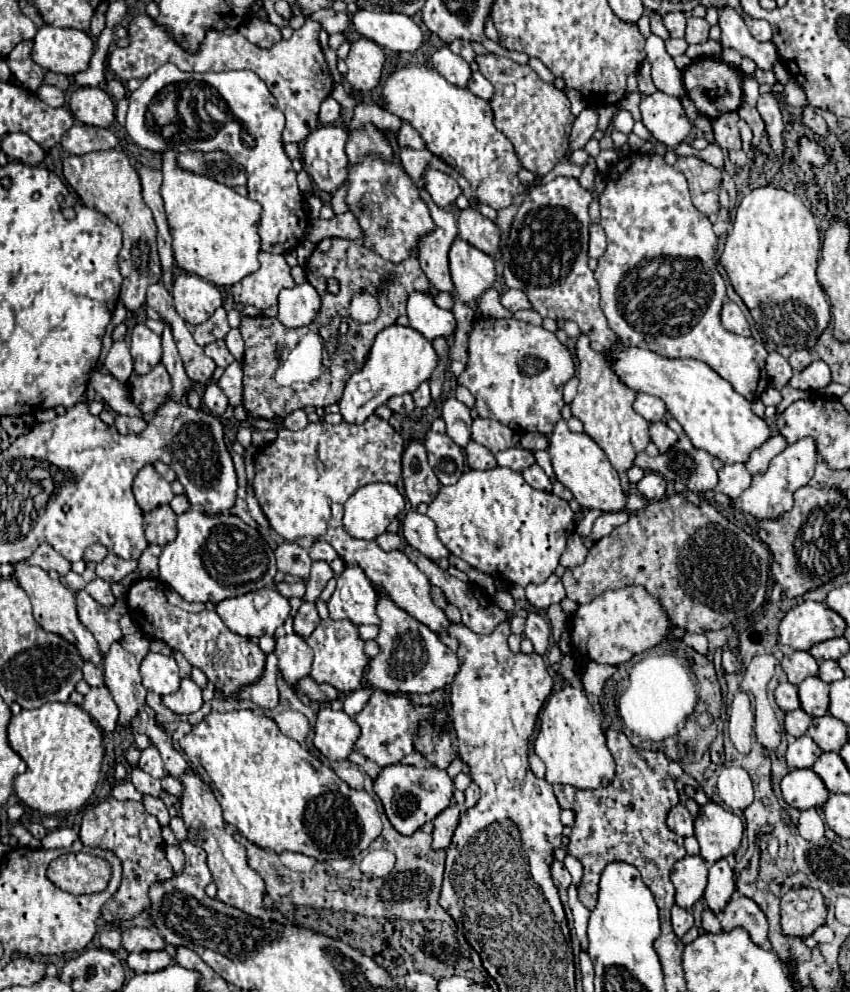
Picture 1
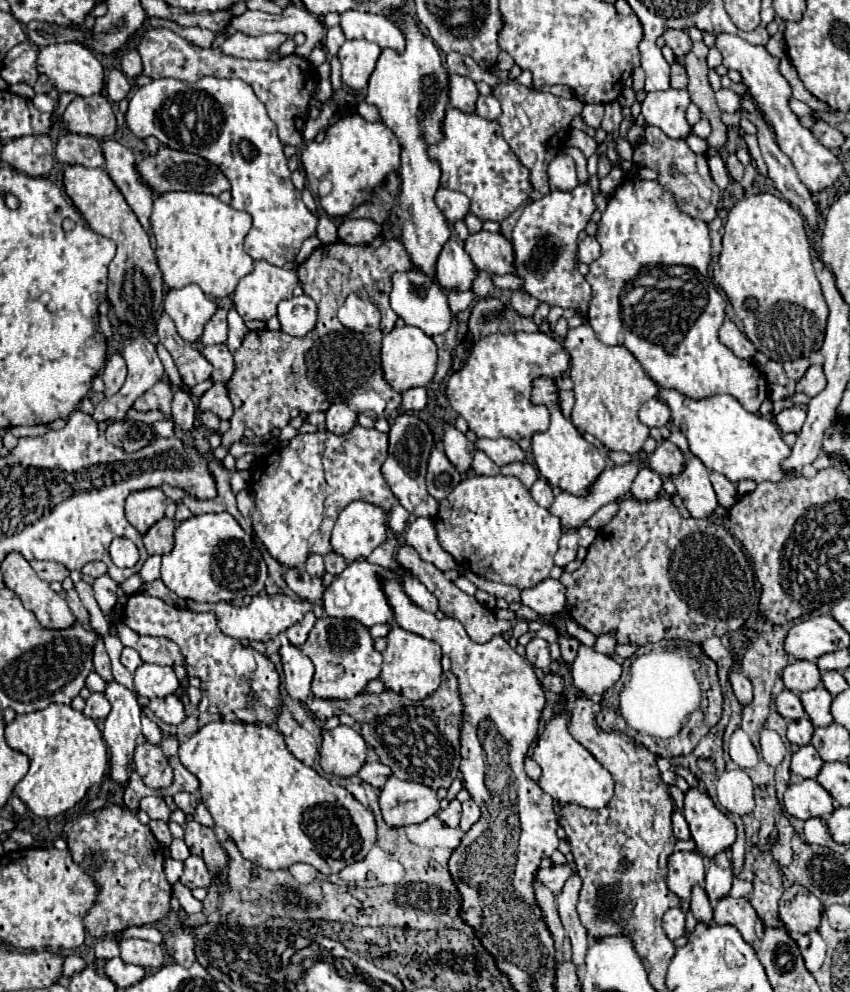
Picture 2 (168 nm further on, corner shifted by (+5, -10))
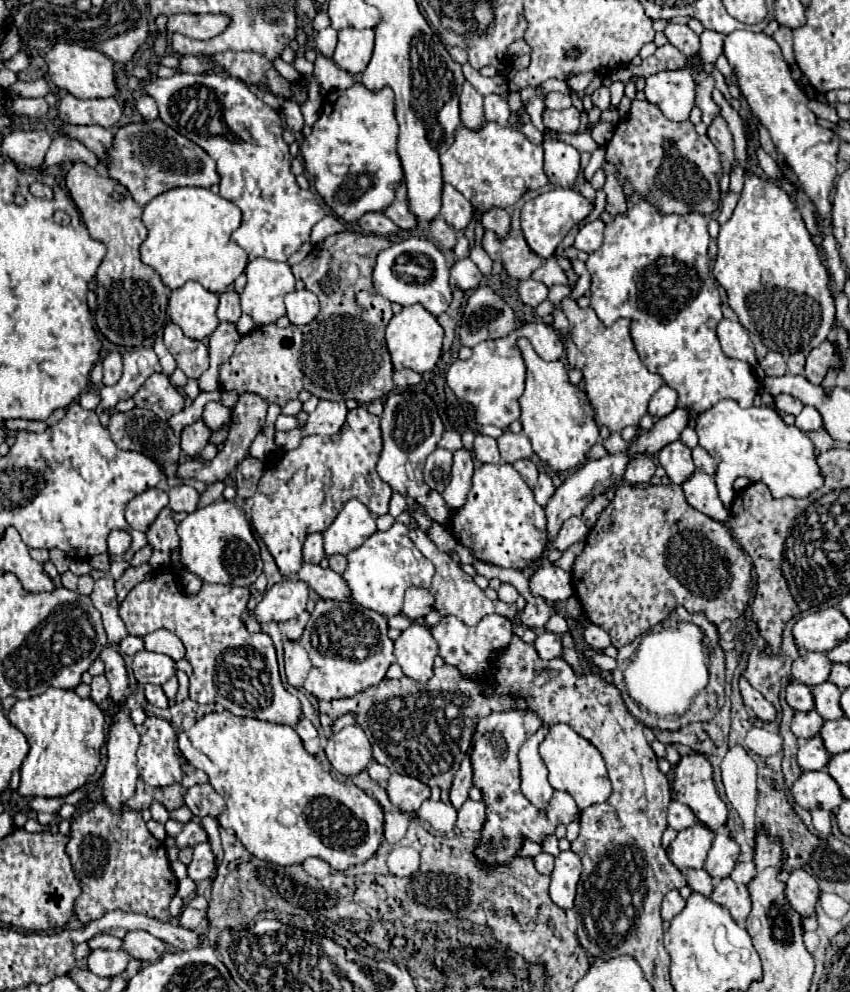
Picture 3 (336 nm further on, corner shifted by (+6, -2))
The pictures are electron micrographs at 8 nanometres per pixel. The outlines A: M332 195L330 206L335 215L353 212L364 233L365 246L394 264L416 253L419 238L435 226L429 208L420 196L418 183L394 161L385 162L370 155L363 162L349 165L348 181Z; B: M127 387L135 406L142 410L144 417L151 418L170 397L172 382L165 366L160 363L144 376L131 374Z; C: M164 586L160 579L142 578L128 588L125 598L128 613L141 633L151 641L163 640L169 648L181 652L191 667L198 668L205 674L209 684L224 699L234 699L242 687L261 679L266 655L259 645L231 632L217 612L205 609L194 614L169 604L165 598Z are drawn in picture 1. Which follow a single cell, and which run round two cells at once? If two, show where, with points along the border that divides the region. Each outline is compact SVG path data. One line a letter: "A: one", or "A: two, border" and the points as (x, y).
A: two, border (347, 182), (345, 201), (348, 210)
B: one
C: one

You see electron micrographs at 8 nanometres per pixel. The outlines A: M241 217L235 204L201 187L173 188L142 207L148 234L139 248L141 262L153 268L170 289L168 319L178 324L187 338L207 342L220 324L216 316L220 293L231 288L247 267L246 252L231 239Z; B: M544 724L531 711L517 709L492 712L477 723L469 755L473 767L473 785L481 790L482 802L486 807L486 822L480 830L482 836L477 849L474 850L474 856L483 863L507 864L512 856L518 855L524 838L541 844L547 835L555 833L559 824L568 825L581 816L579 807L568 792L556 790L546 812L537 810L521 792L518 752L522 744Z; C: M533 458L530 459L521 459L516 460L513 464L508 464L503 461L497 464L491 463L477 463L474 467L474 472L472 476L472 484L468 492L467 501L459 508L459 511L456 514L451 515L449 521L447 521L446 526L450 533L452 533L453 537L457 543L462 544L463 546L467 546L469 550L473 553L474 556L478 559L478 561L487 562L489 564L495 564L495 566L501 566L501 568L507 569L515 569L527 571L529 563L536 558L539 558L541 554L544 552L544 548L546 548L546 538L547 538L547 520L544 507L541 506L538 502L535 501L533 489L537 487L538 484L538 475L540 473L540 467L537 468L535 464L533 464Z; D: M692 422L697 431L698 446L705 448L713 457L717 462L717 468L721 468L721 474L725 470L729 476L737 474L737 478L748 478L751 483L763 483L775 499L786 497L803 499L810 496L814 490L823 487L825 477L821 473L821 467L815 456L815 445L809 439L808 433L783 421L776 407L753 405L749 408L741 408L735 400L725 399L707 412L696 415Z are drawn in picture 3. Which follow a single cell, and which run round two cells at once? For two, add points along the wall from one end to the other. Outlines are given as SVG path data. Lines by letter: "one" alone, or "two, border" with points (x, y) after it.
A: two, border (170, 291), (180, 287), (186, 281), (193, 280), (198, 281), (218, 295)
B: one
C: two, border (512, 464), (512, 467), (532, 489)
D: one

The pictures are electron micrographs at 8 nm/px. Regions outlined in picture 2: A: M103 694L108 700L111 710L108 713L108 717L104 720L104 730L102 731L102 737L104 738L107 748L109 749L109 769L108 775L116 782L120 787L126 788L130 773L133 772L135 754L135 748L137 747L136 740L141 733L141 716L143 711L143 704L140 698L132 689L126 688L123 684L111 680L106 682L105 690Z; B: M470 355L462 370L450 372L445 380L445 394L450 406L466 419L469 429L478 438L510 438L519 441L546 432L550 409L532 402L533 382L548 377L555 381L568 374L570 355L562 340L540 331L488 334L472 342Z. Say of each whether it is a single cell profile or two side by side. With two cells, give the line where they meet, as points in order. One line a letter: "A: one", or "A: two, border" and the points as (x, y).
A: one
B: one

